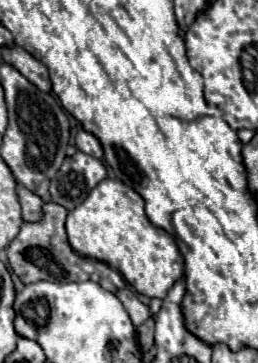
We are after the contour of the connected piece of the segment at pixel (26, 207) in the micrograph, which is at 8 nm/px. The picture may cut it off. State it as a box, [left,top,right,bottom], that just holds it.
[16,183,42,221]

